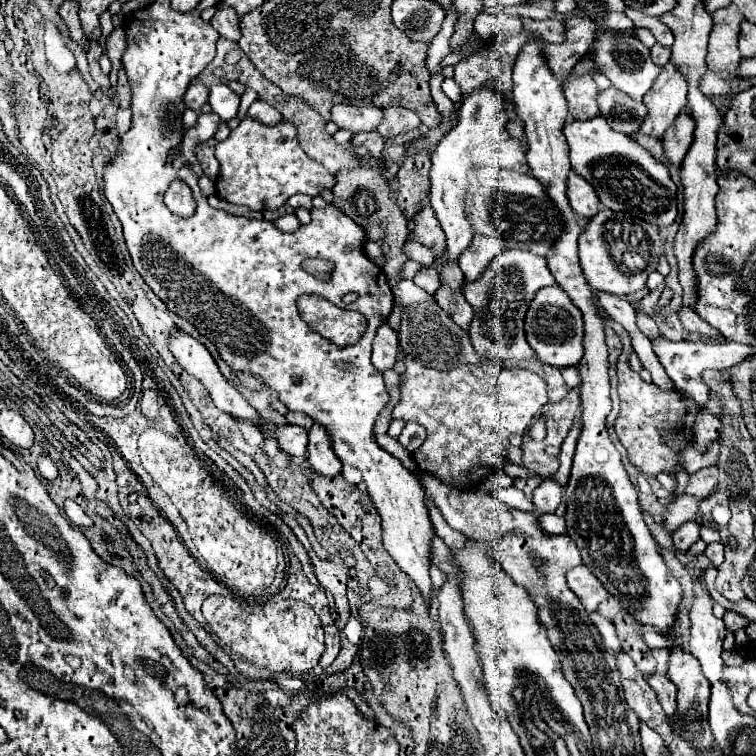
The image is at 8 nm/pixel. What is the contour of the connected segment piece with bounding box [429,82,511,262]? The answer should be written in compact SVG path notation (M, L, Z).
M489 82L481 90L475 90L473 94L463 98L463 104L459 108L459 124L439 142L435 152L431 154L431 208L435 210L435 216L441 222L441 228L447 234L447 252L443 256L445 262L453 262L459 258L459 254L471 244L473 232L471 224L465 216L465 198L469 188L469 172L473 170L473 164L461 164L461 156L469 146L477 146L485 140L489 140L495 132L505 130L505 124L509 122L509 110L511 106L503 106L501 100L495 94L495 82Z

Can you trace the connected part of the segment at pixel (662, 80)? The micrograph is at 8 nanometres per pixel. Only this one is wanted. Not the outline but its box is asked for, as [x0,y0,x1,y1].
[639,62,687,136]

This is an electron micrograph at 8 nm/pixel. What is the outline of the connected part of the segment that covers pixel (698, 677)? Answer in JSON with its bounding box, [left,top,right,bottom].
[667,648,715,752]

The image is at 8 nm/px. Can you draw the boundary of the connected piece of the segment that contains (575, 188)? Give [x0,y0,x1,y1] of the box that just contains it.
[567,172,599,218]

